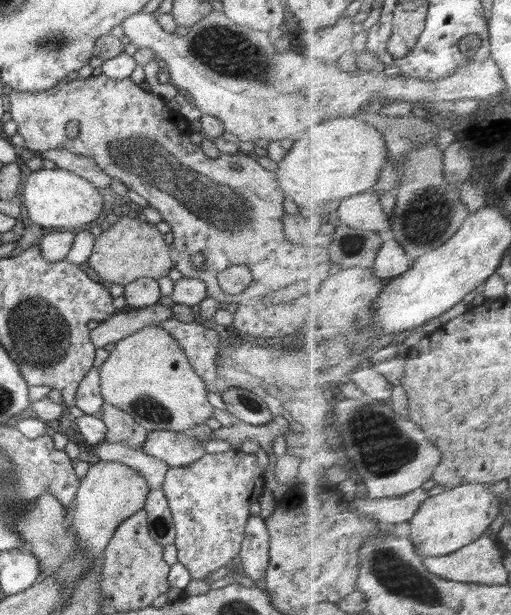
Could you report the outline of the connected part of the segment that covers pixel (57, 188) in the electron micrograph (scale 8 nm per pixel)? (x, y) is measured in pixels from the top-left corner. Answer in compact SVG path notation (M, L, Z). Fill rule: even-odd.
M58 167L31 171L22 194L30 220L47 231L74 231L76 235L76 231L94 223L104 209L103 197L90 181Z

